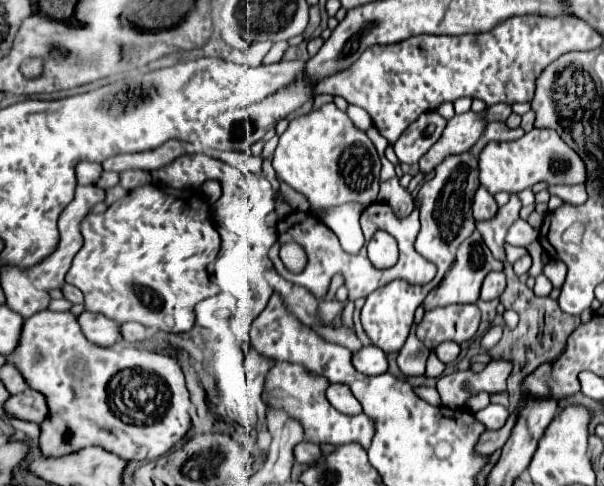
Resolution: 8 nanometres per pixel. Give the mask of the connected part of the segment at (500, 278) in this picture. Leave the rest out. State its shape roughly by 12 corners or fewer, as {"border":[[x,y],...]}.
{"border":[[489,273],[481,287],[481,299],[497,299],[505,289],[505,275]]}

